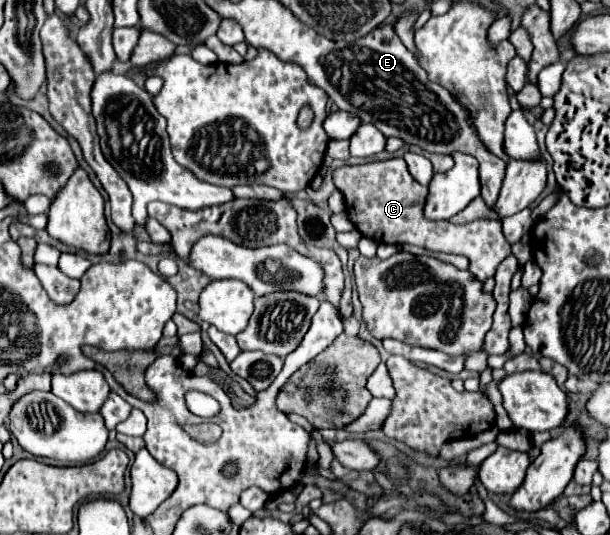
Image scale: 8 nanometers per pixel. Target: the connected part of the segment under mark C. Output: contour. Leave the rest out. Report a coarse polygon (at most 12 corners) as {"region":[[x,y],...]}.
{"region":[[404,159],[332,173],[354,227],[470,259],[486,281],[510,255],[498,219],[426,221]]}

